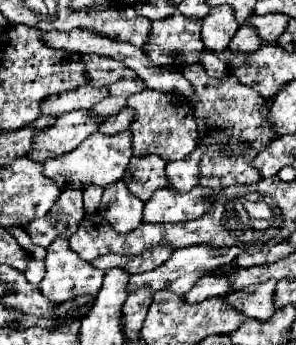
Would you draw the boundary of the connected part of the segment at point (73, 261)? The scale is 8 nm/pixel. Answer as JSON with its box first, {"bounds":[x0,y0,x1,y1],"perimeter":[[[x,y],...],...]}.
{"bounds":[40,236,104,302],"perimeter":[[[58,236],[46,254],[46,276],[40,290],[46,298],[66,302],[82,294],[98,294],[104,272],[98,272],[90,262],[84,262],[68,246],[68,238]]]}

